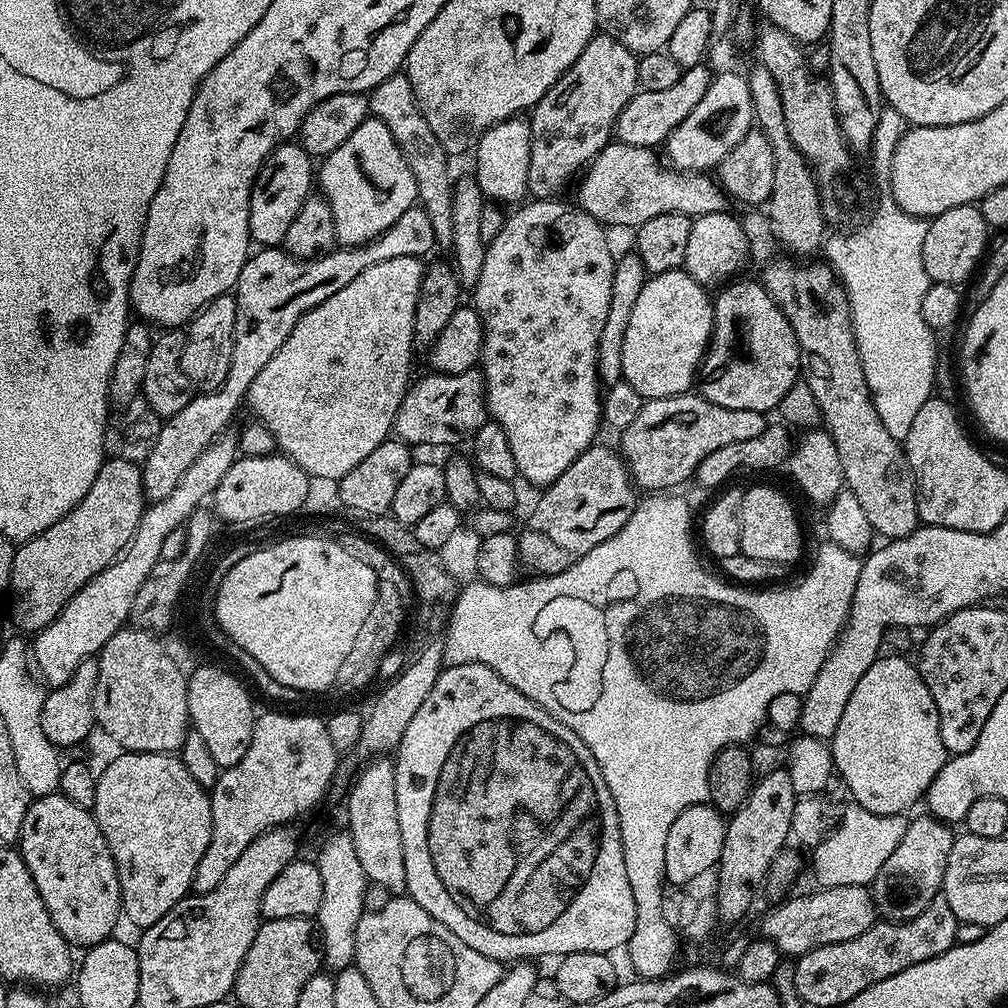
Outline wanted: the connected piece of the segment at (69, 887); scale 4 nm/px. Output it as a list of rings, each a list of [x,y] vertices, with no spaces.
[[[59,794],[35,797],[22,822],[18,851],[30,870],[30,878],[34,878],[34,886],[38,886],[38,894],[54,926],[58,926],[62,938],[66,938],[69,945],[87,950],[115,933],[112,931],[116,928],[116,919],[119,921],[122,916],[120,879],[116,863],[110,854],[110,846],[89,809],[78,806],[70,802],[70,798]]]

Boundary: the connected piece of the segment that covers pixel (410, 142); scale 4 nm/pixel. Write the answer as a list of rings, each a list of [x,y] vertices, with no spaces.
[[[398,71],[390,78],[386,78],[386,82],[382,82],[377,88],[367,93],[367,98],[369,113],[375,119],[381,120],[394,134],[394,140],[398,142],[398,148],[402,150],[406,164],[410,166],[410,172],[414,174],[416,199],[421,205],[424,203],[423,215],[428,223],[434,226],[436,248],[451,249],[454,238],[454,214],[452,213],[454,175],[452,176],[452,168],[448,165],[450,153],[444,149],[442,142],[438,142],[438,134],[430,130],[430,122],[426,122],[418,106],[412,83],[403,71]]]

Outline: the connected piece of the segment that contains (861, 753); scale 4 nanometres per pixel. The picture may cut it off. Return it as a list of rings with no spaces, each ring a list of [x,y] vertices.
[[[900,654],[881,655],[862,674],[862,682],[854,686],[846,711],[838,722],[838,730],[833,734],[830,747],[835,771],[844,779],[848,792],[861,808],[879,816],[898,816],[907,813],[911,804],[925,799],[930,782],[942,770],[950,754],[942,746],[942,734],[938,726],[938,706],[926,690],[926,682],[920,676],[920,669]]]

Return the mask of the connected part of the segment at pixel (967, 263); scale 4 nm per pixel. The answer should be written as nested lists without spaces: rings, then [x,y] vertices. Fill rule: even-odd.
[[[976,204],[954,206],[931,217],[928,220],[926,242],[922,242],[922,266],[926,266],[929,281],[934,284],[963,285],[963,280],[967,281],[985,259],[989,247],[988,232],[990,233],[990,225],[985,222]]]

